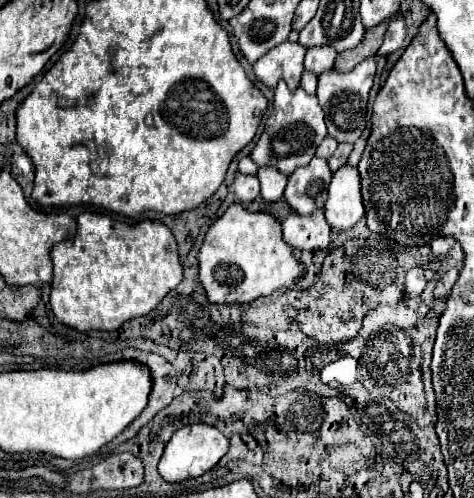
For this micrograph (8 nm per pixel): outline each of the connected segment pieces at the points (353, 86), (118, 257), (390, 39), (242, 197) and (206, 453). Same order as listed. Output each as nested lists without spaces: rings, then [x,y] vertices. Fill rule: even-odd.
[[[373,58],[363,60],[347,74],[329,70],[319,76],[317,100],[325,112],[327,132],[329,132],[329,136],[335,136],[335,140],[339,144],[355,144],[361,138],[361,134],[367,126],[367,118],[365,118],[367,116],[367,96],[369,96],[371,84],[373,84],[373,76],[375,76],[375,60]]]
[[[85,212],[77,218],[77,234],[51,250],[53,282],[51,282],[51,310],[59,322],[79,330],[117,330],[123,322],[151,312],[163,296],[177,288],[183,278],[183,268],[177,254],[177,244],[171,230],[157,220],[141,220],[137,224],[123,224],[103,214]]]
[[[395,18],[391,20],[391,24],[387,26],[387,34],[385,34],[385,40],[379,48],[379,56],[387,56],[395,50],[399,50],[403,46],[403,40],[407,36],[407,30],[405,30],[405,22],[403,18]]]
[[[237,174],[233,180],[233,192],[237,202],[241,204],[249,204],[259,196],[259,180],[257,176],[245,176],[245,174]]]
[[[191,424],[179,428],[165,446],[165,452],[159,460],[159,474],[165,482],[183,482],[187,478],[197,478],[203,472],[211,470],[229,450],[229,440],[213,426]]]

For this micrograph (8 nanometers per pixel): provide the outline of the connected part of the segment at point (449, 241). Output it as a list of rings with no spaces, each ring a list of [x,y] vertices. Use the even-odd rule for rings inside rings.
[[[447,236],[447,238],[437,238],[437,240],[431,242],[431,250],[433,250],[433,254],[439,256],[439,258],[447,256],[447,254],[453,250],[453,246],[455,246],[455,240],[453,240],[451,236]]]

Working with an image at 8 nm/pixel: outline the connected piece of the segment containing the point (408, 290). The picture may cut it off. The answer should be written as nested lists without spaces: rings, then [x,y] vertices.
[[[411,268],[407,274],[407,282],[405,282],[405,294],[409,298],[417,298],[423,288],[425,288],[425,276],[423,276],[423,268]]]

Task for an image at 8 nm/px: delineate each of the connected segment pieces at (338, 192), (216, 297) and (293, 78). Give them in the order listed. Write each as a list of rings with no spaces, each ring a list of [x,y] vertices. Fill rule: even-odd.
[[[343,166],[335,172],[329,184],[329,200],[325,204],[325,218],[331,230],[349,230],[365,216],[359,188],[357,168]]]
[[[233,204],[227,212],[209,226],[203,244],[199,248],[199,280],[211,300],[211,304],[249,304],[261,296],[271,296],[279,288],[291,288],[303,278],[299,256],[281,238],[281,224],[263,212],[249,212],[241,204]]]
[[[283,42],[255,62],[255,76],[269,88],[275,88],[279,80],[285,80],[289,88],[297,88],[303,74],[305,48],[301,44]]]

